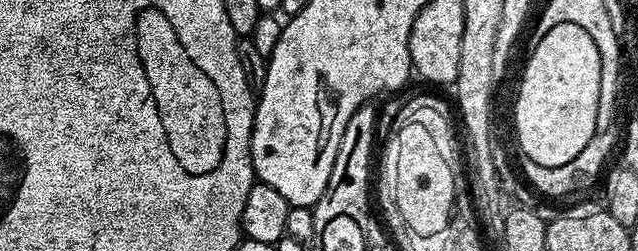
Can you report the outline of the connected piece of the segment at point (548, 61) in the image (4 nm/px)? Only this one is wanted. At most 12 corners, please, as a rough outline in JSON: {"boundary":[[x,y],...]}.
{"boundary":[[575,24],[533,46],[517,142],[595,129],[597,44]]}

